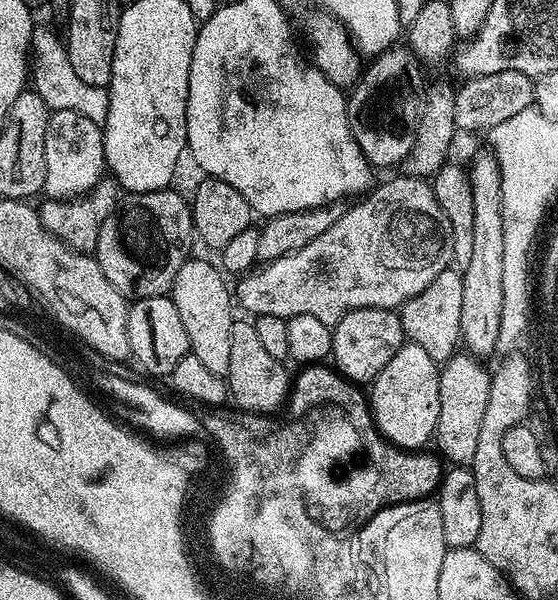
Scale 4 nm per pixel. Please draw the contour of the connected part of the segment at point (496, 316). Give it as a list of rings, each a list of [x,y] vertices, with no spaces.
[[[481,148],[468,163],[473,197],[473,239],[471,252],[464,259],[462,311],[459,315],[461,342],[474,355],[492,355],[502,330],[503,306],[503,208],[501,207],[501,173],[492,149]]]

